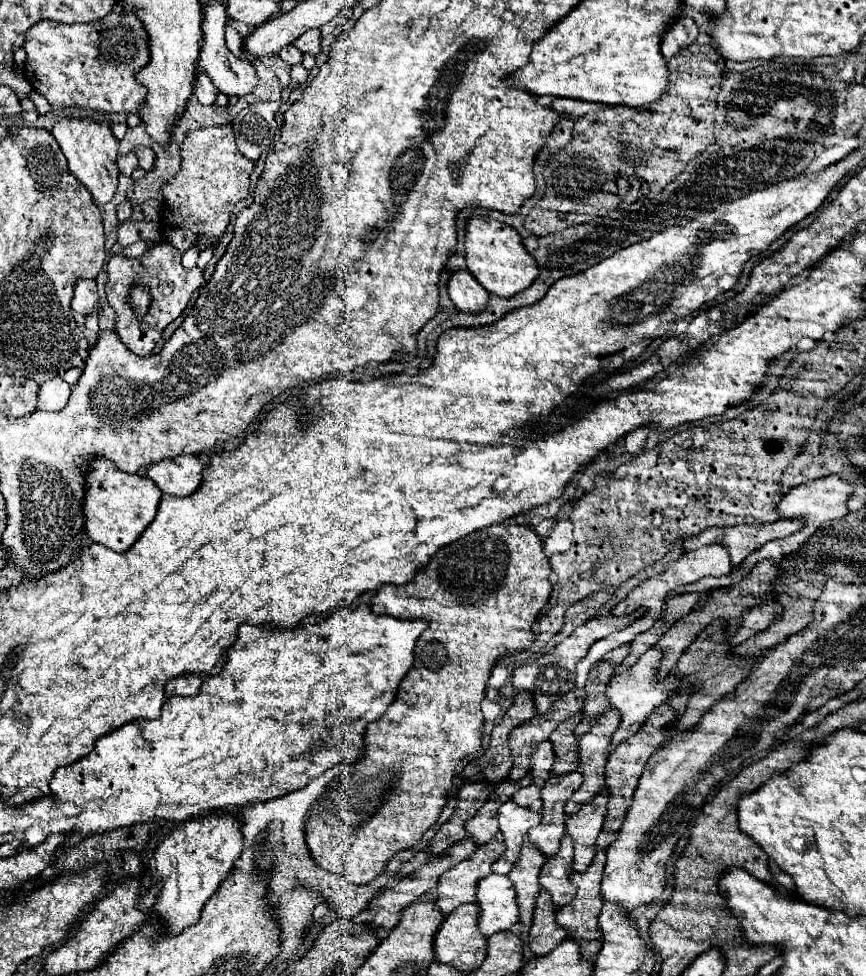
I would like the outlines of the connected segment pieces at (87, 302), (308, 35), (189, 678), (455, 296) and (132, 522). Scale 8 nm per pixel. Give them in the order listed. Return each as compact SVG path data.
M79 279L74 287L74 296L71 301L71 308L74 312L84 316L98 309L98 291L94 279Z
M310 29L304 35L300 35L294 45L302 51L302 53L312 53L318 55L320 53L320 31L318 29Z
M192 673L192 675L186 675L186 681L170 681L166 695L168 697L170 695L196 695L200 685L202 685L202 677Z
M458 269L448 277L448 295L460 311L478 313L488 305L488 291L464 269Z
M94 455L94 459L88 459L84 471L84 529L94 543L102 543L112 551L126 551L156 517L160 497L162 491L152 479L124 473L110 459Z

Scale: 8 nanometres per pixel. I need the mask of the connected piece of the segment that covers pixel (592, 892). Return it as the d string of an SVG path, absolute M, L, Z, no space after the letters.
M604 851L594 855L594 861L584 873L572 873L570 883L578 887L574 899L556 913L556 923L568 933L570 939L590 941L598 935L598 911L602 903L598 903L598 883L602 879L606 855Z

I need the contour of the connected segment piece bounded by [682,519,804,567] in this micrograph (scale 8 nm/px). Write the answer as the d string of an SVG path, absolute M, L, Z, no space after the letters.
M778 519L774 523L764 525L736 525L736 527L720 527L720 529L706 529L696 537L686 537L682 543L684 551L694 551L712 543L722 545L732 559L732 567L738 567L746 555L768 541L788 537L802 529L802 519Z

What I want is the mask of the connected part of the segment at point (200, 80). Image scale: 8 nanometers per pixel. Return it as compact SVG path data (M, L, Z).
M200 71L198 77L196 77L194 95L198 97L198 101L200 101L202 105L214 105L216 97L218 97L218 89L216 89L214 83L210 81L210 77L206 77L204 71Z

